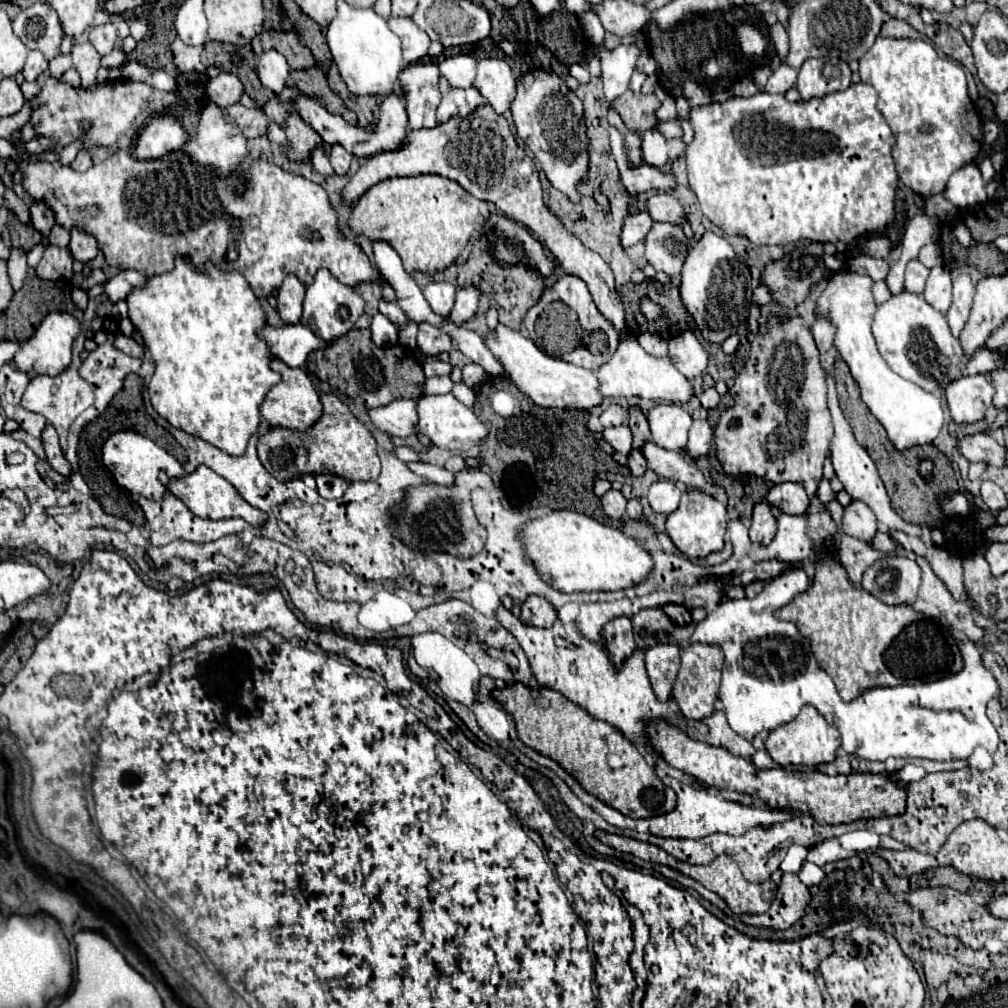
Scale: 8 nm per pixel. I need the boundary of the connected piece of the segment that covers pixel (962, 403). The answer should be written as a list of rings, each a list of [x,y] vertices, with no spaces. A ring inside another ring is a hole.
[[[970,375],[952,381],[944,393],[952,419],[956,423],[974,423],[984,419],[986,409],[992,405],[994,387],[986,375]]]

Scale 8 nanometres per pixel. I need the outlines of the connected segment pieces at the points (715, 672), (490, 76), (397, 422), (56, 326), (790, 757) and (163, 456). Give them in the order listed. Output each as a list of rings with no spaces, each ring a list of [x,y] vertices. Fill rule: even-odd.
[[[692,643],[684,645],[680,651],[682,665],[672,689],[672,697],[676,699],[680,711],[688,719],[706,719],[708,715],[714,713],[714,703],[718,699],[718,689],[720,689],[720,673],[724,665],[724,653],[716,645],[706,645],[706,643]]]
[[[482,59],[478,63],[474,87],[494,107],[496,113],[508,111],[516,97],[516,79],[510,71],[510,65],[502,59]]]
[[[396,399],[390,405],[370,411],[372,423],[390,437],[405,438],[412,435],[416,417],[416,401],[412,399]]]
[[[50,313],[48,317],[44,317],[44,321],[36,329],[36,333],[14,355],[14,365],[20,371],[24,371],[28,377],[36,377],[36,375],[54,377],[54,375],[62,373],[70,365],[72,343],[74,343],[78,331],[80,331],[80,323],[72,315],[68,315],[68,313]]]
[[[802,707],[800,715],[790,723],[776,727],[766,739],[766,751],[778,765],[808,765],[816,767],[822,763],[830,763],[836,757],[836,749],[840,747],[840,733],[834,725],[828,725],[826,719],[816,711],[816,707]]]
[[[118,431],[110,435],[102,447],[102,461],[114,475],[116,483],[124,489],[128,489],[132,495],[142,495],[146,499],[160,501],[166,493],[166,487],[158,481],[160,471],[166,471],[168,477],[182,477],[184,469],[182,465],[162,447],[158,447],[148,437],[136,433],[136,431]]]

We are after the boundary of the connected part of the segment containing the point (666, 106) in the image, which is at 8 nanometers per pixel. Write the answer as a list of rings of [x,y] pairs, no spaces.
[[[668,97],[664,103],[662,103],[662,109],[658,111],[658,119],[660,121],[666,121],[666,119],[674,119],[676,117],[676,109],[674,109],[674,99]]]

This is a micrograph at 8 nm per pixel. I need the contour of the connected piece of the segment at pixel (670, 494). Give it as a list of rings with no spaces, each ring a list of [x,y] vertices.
[[[658,481],[650,487],[650,507],[656,513],[668,515],[672,511],[676,511],[678,503],[680,503],[680,495],[682,491],[674,485],[674,481]]]

